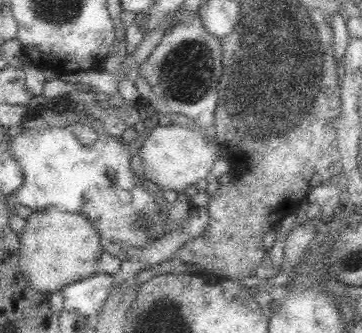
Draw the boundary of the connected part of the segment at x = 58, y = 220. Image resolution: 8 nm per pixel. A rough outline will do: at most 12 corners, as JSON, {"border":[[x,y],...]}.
{"border":[[45,207],[18,237],[39,293],[104,273],[87,216]]}

